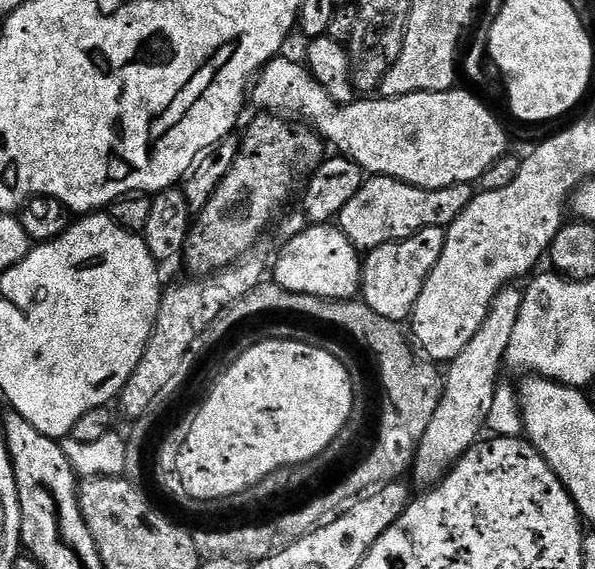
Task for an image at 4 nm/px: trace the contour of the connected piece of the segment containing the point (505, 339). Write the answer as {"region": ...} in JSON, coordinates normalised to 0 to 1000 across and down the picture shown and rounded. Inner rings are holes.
{"region":[[[872,503],[845,506],[825,533],[825,543],[815,559],[815,566],[808,566],[808,580],[802,580],[802,587],[795,587],[795,594],[788,594],[788,608],[782,608],[782,615],[775,615],[775,622],[768,622],[768,629],[756,634],[753,647],[758,649],[748,654],[745,698],[734,714],[734,728],[728,728],[728,742],[721,742],[721,756],[714,756],[714,770],[708,770],[704,789],[697,793],[694,831],[697,830],[701,849],[718,851],[711,854],[736,852],[745,838],[758,828],[763,815],[813,764],[822,721],[829,721],[829,699],[835,692],[842,673],[839,652],[847,652],[849,647],[852,617],[855,615],[855,594],[862,594],[869,559],[876,554],[879,517],[881,508],[872,506]]]}

